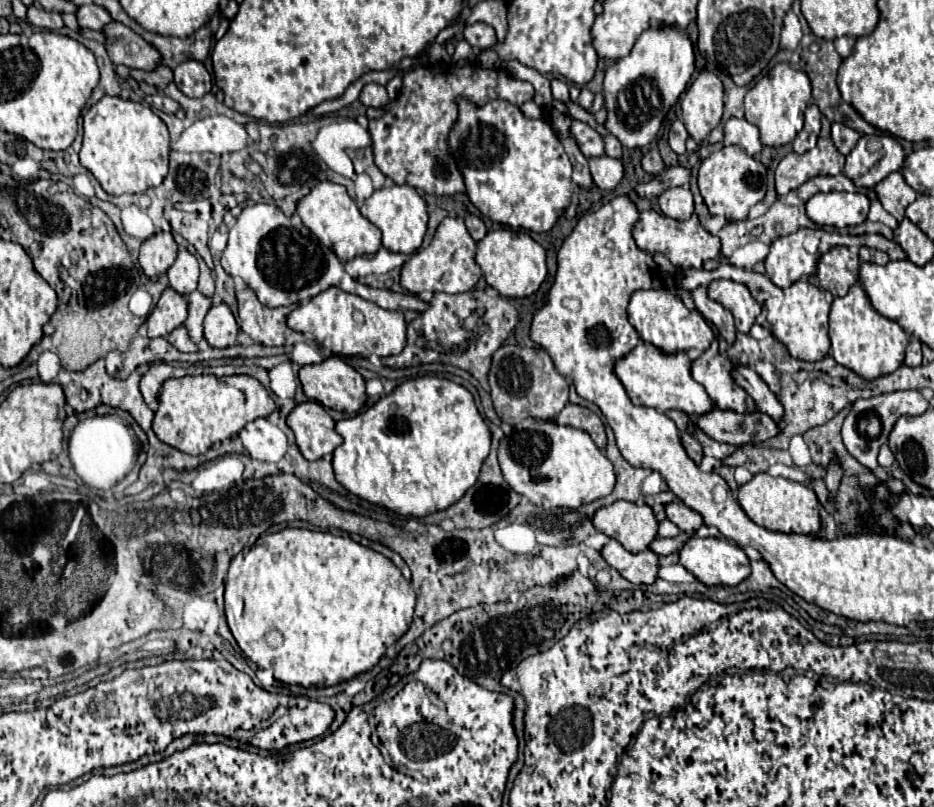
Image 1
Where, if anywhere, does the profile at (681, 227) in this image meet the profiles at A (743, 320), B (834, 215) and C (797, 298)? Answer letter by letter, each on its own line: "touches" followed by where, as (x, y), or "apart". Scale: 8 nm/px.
A: apart
B: apart
C: touches (692, 268)

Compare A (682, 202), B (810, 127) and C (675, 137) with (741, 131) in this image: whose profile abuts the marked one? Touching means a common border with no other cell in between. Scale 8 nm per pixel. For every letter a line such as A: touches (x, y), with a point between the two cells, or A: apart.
A: apart
B: apart
C: apart

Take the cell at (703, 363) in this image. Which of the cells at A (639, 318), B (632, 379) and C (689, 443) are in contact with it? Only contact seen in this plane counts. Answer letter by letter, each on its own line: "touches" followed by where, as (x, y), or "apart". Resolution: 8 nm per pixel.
A: touches (708, 348)
B: touches (701, 385)
C: apart

